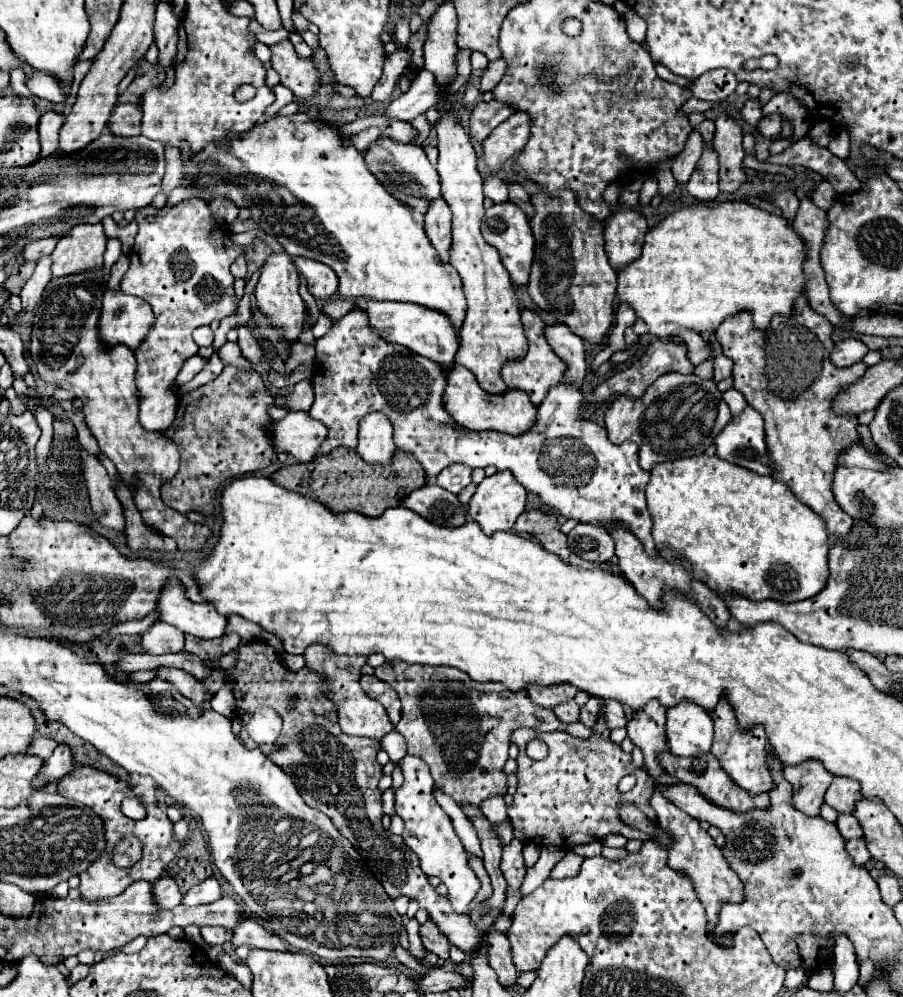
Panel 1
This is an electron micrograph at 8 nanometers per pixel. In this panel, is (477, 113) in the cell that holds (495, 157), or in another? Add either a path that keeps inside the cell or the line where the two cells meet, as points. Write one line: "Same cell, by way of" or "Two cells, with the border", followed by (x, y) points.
Two cells, with the border (482, 143), (501, 122), (512, 116), (514, 111)

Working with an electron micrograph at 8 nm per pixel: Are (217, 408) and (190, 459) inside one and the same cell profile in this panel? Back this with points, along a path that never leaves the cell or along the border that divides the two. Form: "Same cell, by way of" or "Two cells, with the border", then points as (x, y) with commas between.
Same cell, by way of (215, 437), (214, 452), (212, 459)

